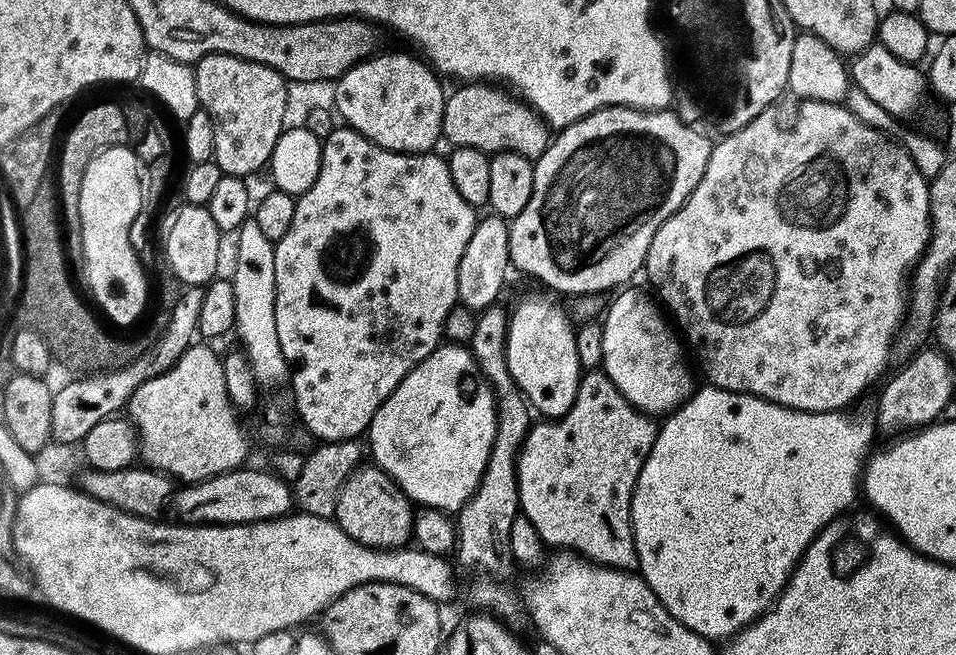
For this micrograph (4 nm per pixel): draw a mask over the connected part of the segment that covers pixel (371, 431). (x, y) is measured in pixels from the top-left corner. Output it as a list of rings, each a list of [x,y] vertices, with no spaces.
[[[444,342],[382,402],[378,414],[370,422],[366,433],[371,459],[396,483],[397,488],[413,505],[437,508],[440,512],[459,513],[471,498],[490,458],[496,437],[496,394],[480,372],[478,362],[472,357],[471,347],[460,342]]]

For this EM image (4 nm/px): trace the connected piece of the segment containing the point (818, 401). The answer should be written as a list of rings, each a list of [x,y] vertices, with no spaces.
[[[788,98],[766,106],[754,122],[721,137],[712,145],[709,164],[701,181],[681,208],[666,218],[654,234],[643,265],[648,272],[648,280],[656,287],[655,295],[659,303],[670,313],[687,347],[696,351],[709,385],[768,398],[773,395],[772,388],[780,388],[796,380],[794,406],[799,412],[839,412],[847,409],[852,406],[848,404],[854,403],[887,370],[892,352],[894,356],[894,341],[904,323],[906,311],[906,281],[932,239],[930,182],[899,143],[893,142],[877,128],[866,126],[843,103]]]

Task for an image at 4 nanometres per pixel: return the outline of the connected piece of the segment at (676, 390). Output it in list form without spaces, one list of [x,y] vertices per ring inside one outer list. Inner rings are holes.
[[[632,286],[625,287],[612,296],[614,298],[602,316],[602,371],[633,406],[660,418],[675,412],[692,395],[694,383],[692,384],[692,372],[684,361],[686,348],[677,329],[658,307],[657,301],[649,296],[644,292],[635,292]]]

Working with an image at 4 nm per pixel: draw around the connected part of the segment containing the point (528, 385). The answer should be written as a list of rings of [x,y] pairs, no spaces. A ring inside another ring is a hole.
[[[530,294],[511,309],[507,332],[507,368],[529,405],[544,415],[541,417],[559,418],[568,413],[570,406],[574,406],[582,369],[576,332],[567,311],[563,311],[551,295],[544,294]]]

